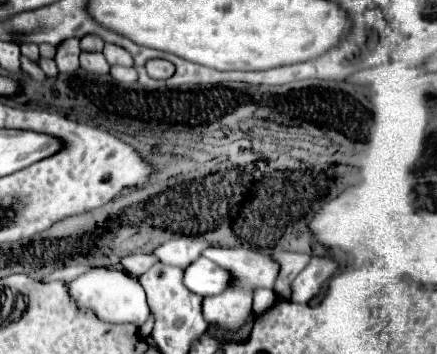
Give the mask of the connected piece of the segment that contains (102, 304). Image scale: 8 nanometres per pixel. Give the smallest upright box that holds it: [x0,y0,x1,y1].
[67,268,151,328]

